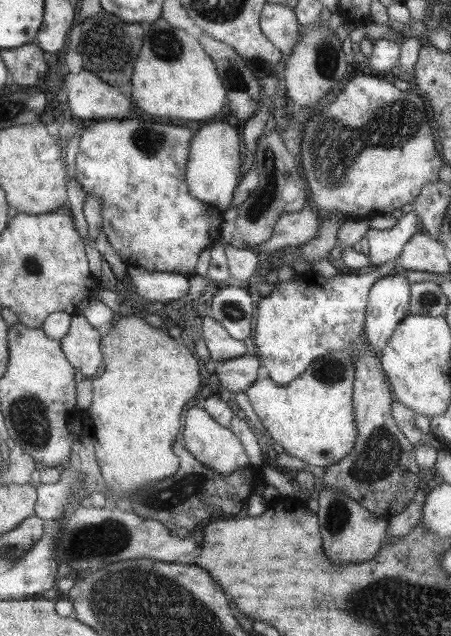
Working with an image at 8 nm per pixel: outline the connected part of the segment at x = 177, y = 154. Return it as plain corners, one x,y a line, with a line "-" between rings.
106,119
86,123
82,127
78,150
75,156
75,178
81,184
81,188
85,193
96,195
101,200
102,222
101,230
104,232
108,244
118,254
122,262
132,268
140,268
148,272
166,272
175,273
186,278
194,276
194,268
198,262
198,255
203,250
210,248
210,244
218,239
220,234
220,226
222,226
222,216
214,205
208,203
202,204
201,200
194,198
188,190
185,179
186,156
189,153
190,130
188,128
178,128
178,124
171,122
170,124
154,124
154,122
138,122
132,119

